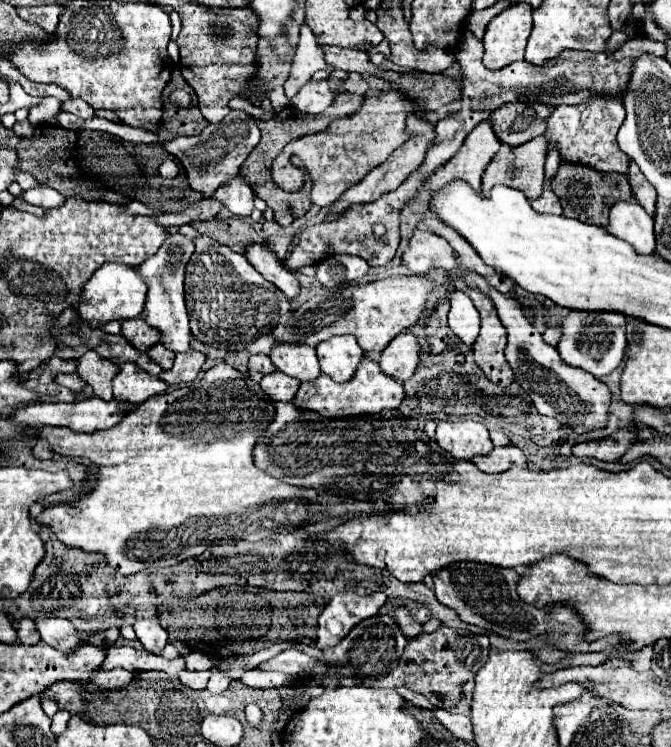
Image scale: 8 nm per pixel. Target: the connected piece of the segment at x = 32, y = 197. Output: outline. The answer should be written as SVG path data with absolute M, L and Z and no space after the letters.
M38 185L38 189L22 191L20 197L26 203L32 203L32 205L38 205L38 207L44 207L44 209L56 209L56 207L60 207L66 201L64 195L60 195L58 191L46 187L46 185Z

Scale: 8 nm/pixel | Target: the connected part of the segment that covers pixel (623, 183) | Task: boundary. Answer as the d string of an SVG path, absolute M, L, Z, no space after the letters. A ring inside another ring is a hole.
M570 161L560 163L558 173L550 179L550 189L558 195L564 207L564 213L562 213L564 217L572 217L572 219L578 219L582 223L592 223L592 225L606 225L606 209L610 207L610 201L632 197L632 189L626 175L612 173L612 179L606 181L604 173L590 169L590 165L570 163Z

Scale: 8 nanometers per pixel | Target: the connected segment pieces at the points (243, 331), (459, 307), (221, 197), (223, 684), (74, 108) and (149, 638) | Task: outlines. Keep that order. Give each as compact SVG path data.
M208 235L194 239L196 251L186 265L186 307L190 315L190 329L202 343L230 343L246 345L262 335L268 335L284 313L290 311L286 295L266 281L244 255L220 245Z
M454 291L450 295L450 313L448 313L448 325L454 331L454 335L460 337L462 343L472 345L480 331L480 315L472 303L472 299L464 291Z
M238 173L234 175L230 181L226 181L224 185L220 185L214 193L214 197L228 207L232 213L236 213L238 217L248 217L254 209L254 187L252 183L246 179L246 175Z
M214 671L210 681L208 681L208 691L210 693L222 693L230 685L230 679L222 671Z
M68 99L62 109L64 109L64 111L70 111L70 113L82 117L82 119L92 119L92 117L96 117L96 109L92 109L92 107L90 107L86 101L82 101L82 99Z
M136 619L134 621L134 631L136 631L138 641L150 653L158 653L168 643L168 633L158 623L158 619Z

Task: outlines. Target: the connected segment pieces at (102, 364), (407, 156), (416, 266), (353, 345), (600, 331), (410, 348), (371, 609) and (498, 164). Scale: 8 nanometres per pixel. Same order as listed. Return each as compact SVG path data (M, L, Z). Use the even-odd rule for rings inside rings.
M88 349L78 361L76 373L94 389L96 397L102 397L104 401L112 399L112 377L118 373L118 363L100 357L94 349Z
M410 113L408 115L408 123L406 123L406 133L408 133L408 141L406 143L402 143L382 165L378 165L376 169L372 169L360 183L356 183L354 187L350 187L334 205L332 205L332 211L330 211L330 215L332 217L338 217L344 209L348 209L352 203L370 203L370 201L376 201L378 197L382 197L382 195L386 195L386 193L390 193L390 191L396 191L400 185L402 185L402 181L412 173L412 171L416 171L420 165L422 165L422 161L424 161L424 157L426 157L426 151L434 145L434 139L436 139L436 131L434 131L434 125L430 123L430 121L420 121L418 117L414 117L414 113Z
M416 227L406 251L402 253L400 263L416 275L428 273L430 269L444 269L446 273L450 273L456 265L456 253L446 239L438 237L432 231Z
M336 335L318 343L318 361L322 373L334 381L348 381L358 367L364 351L354 335Z
M568 311L566 317L560 319L562 339L556 345L560 357L570 365L592 373L594 377L604 377L612 373L626 351L626 317L614 311Z
M402 333L400 337L394 337L394 341L390 341L390 345L382 351L378 365L386 375L406 381L416 373L420 357L422 347L418 337L414 337L412 333Z
M342 591L334 595L318 619L316 647L336 645L358 621L372 617L386 603L382 591L372 595L358 595L354 591Z
M544 135L536 137L534 141L522 143L518 147L510 147L510 145L502 145L500 151L492 157L492 161L488 163L484 175L482 175L482 191L488 193L492 189L492 185L508 185L514 189L520 189L522 193L526 193L528 199L540 197L544 191L544 161L546 161L546 151L548 151L548 141Z

